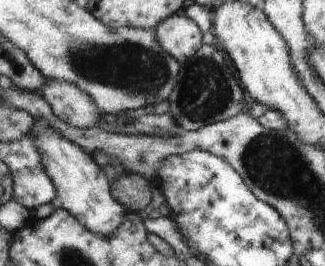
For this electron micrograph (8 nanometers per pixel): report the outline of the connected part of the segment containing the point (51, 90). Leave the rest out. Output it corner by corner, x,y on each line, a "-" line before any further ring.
45,78
42,97
51,106
55,116
76,128
97,127
103,115
95,100
77,84

